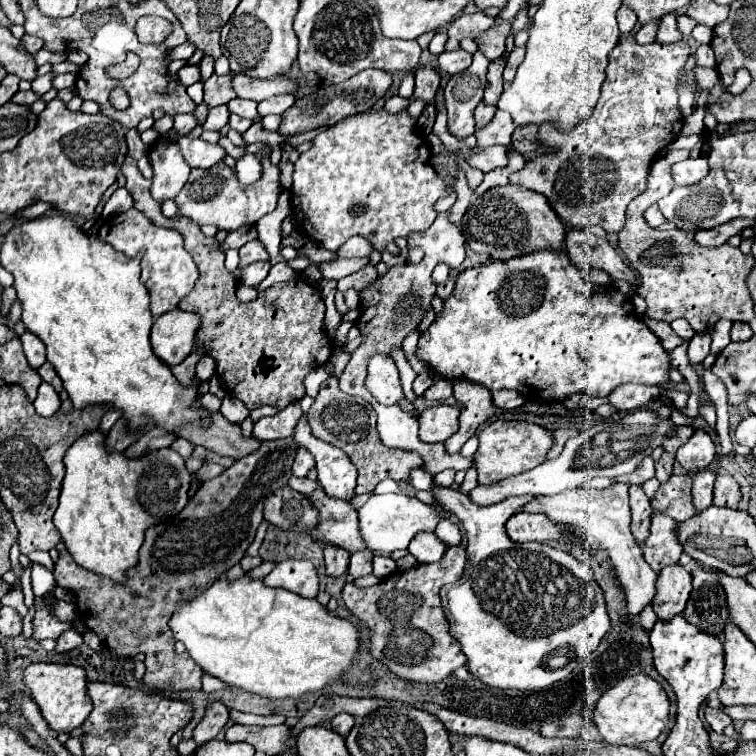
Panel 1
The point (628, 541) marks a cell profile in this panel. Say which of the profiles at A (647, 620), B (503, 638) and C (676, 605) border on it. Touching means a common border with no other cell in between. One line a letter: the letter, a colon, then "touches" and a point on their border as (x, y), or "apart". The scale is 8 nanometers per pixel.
A: touches (643, 609)
B: touches (527, 504)
C: touches (655, 589)

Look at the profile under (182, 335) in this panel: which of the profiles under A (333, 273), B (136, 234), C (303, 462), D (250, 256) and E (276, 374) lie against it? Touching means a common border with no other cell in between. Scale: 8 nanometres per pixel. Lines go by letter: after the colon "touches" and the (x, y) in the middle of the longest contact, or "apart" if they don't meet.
A: apart
B: touches (165, 313)
C: apart
D: apart
E: touches (198, 324)

